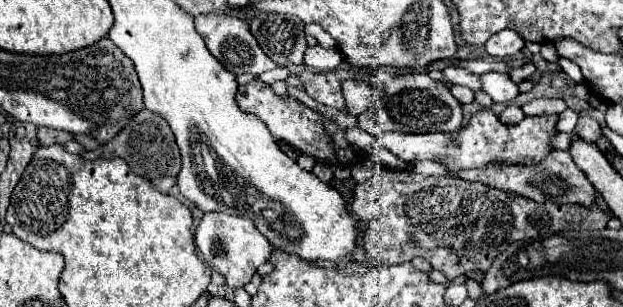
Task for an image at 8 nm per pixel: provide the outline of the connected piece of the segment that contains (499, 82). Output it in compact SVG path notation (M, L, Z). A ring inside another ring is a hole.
M488 72L480 76L480 82L482 82L482 90L490 94L494 102L510 102L518 96L518 86L506 74Z

